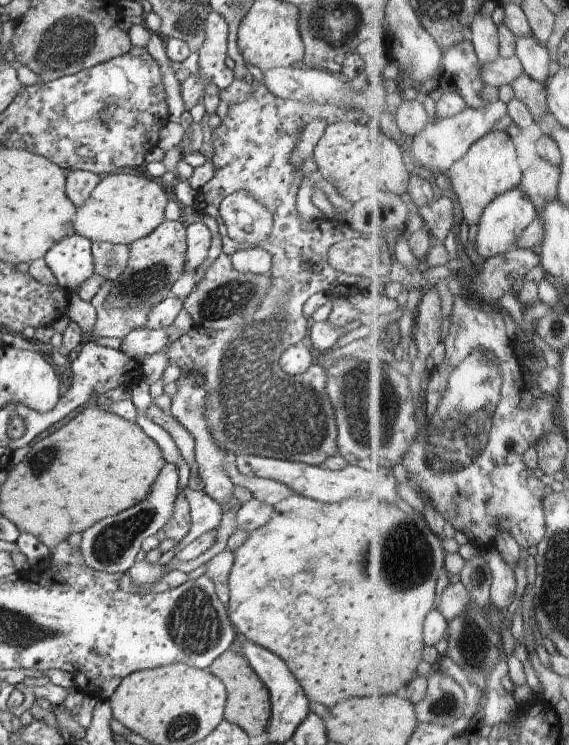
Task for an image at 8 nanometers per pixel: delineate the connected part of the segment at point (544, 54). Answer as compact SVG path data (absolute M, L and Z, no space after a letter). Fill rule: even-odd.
M534 34L518 38L517 55L524 62L528 73L548 85L552 74L552 54Z

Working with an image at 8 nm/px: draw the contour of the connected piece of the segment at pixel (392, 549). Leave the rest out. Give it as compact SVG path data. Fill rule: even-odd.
M293 493L292 496L273 505L270 520L264 526L250 531L247 539L233 552L233 555L227 604L231 624L240 638L267 648L284 660L310 701L324 704L331 709L340 700L352 697L398 695L402 688L406 688L419 677L418 668L424 661L424 650L428 644L427 620L438 604L438 582L444 574L448 574L446 546L442 544L442 538L434 534L425 524L421 514L411 511L401 503L395 504L390 501L363 501L360 497L352 497L328 504Z

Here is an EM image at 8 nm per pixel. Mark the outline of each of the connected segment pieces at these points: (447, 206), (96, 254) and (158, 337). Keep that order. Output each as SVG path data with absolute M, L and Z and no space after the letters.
M440 197L432 202L431 206L423 206L418 209L425 218L425 225L434 234L437 242L444 243L450 236L452 229L458 224L457 204L452 198Z
M92 243L94 272L102 278L115 281L123 273L130 260L126 244Z
M132 329L122 340L119 350L133 359L146 356L146 354L154 354L166 346L168 336L169 333L163 329Z

